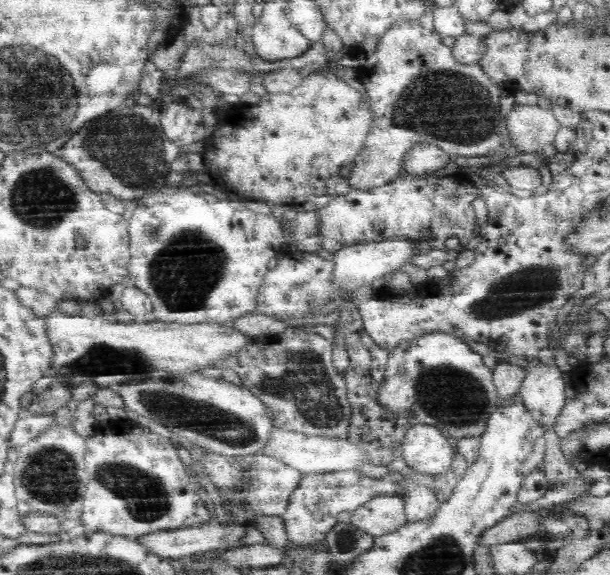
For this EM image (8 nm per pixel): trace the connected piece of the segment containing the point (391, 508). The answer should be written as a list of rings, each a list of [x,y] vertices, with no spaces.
[[[401,494],[371,498],[367,504],[350,512],[347,518],[350,524],[373,538],[395,532],[407,524]]]

